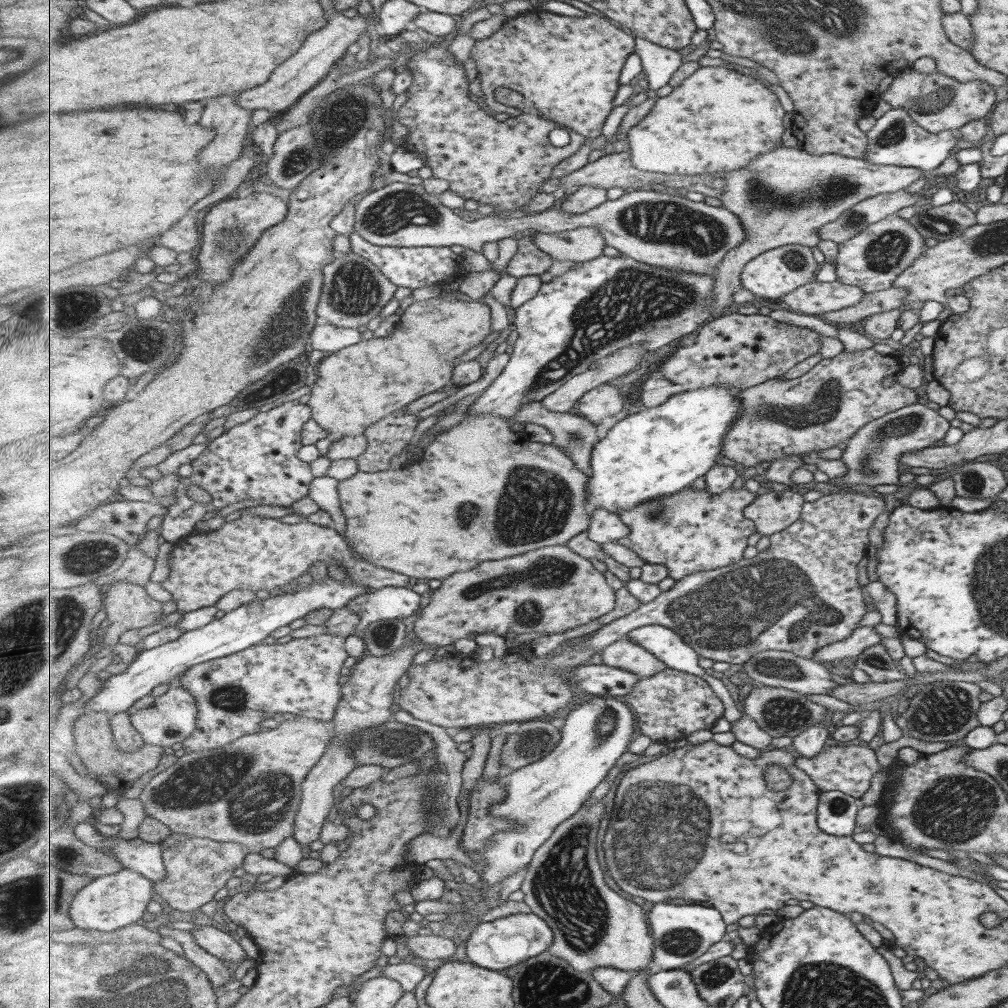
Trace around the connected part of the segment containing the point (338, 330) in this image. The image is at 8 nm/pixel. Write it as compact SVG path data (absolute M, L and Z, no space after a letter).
M321 321L320 326L312 332L313 347L315 350L323 351L326 355L343 351L363 342L360 330L339 327L327 321Z

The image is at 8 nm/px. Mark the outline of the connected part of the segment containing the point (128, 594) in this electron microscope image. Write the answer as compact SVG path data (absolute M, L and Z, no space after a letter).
M114 582L104 586L104 611L118 635L155 625L164 619L164 602L152 597L146 587L130 582Z

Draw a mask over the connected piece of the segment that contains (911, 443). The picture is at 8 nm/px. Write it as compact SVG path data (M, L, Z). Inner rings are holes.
M917 402L899 408L895 412L889 412L866 424L847 440L848 446L843 450L840 460L848 467L848 473L839 479L830 479L829 482L840 487L851 487L853 484L872 487L878 484L899 484L898 476L901 475L903 467L897 463L896 458L904 453L934 446L933 444L944 438L950 427L948 420L944 419L937 410Z

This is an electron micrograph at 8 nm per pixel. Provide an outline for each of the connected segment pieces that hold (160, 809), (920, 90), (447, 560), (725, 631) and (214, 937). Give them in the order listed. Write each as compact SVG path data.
M302 716L284 721L276 728L262 730L256 734L248 735L234 742L231 742L228 747L210 749L200 752L187 753L183 757L170 766L167 770L158 773L150 783L145 787L140 799L145 805L145 810L148 816L157 818L167 824L174 832L184 832L190 836L207 837L216 841L221 841L226 844L242 844L248 852L262 852L266 848L277 848L290 837L295 836L296 820L298 820L298 813L300 812L301 804L304 798L304 781L311 774L312 769L318 764L319 760L328 752L330 740L333 739L333 723L324 722L323 720Z
M912 67L895 76L882 96L892 108L908 108L908 116L928 133L940 133L960 129L962 126L982 119L994 109L996 89L981 81L960 83L937 70L936 74L920 74Z
M496 413L470 415L458 425L440 435L426 450L422 458L402 470L390 469L382 472L360 471L356 476L341 481L339 491L341 492L341 503L345 515L348 518L347 538L352 541L354 549L358 551L366 561L377 564L378 567L394 570L416 579L438 579L446 580L450 576L474 570L482 563L492 560L505 560L522 556L526 552L556 545L569 545L576 536L589 531L592 526L594 515L594 504L589 502L589 480L586 471L570 458L566 450L556 444L545 444L532 442L532 440L518 440L512 430L514 421L508 417Z
M834 493L824 495L816 501L807 502L805 504L803 515L798 522L795 522L786 531L779 532L776 536L772 536L772 548L762 552L758 558L754 560L742 560L740 563L733 564L727 568L720 568L716 571L707 571L692 574L684 580L678 581L672 589L662 593L654 602L650 604L643 604L639 610L634 614L626 616L608 626L602 627L599 631L593 632L593 635L585 642L585 648L600 648L605 649L612 646L615 642L626 638L630 633L636 629L646 626L666 626L680 633L685 641L692 645L699 651L703 658L711 658L715 662L729 662L731 664L744 665L754 656L762 651L774 651L776 649L781 651L795 652L798 656L806 657L815 660L815 650L844 640L847 636L852 634L852 630L858 626L858 622L862 620L862 616L868 612L866 606L866 596L860 590L858 584L858 562L864 558L864 552L870 545L868 542L868 531L874 527L874 523L878 517L886 515L886 504L881 496L876 494L861 494L859 493Z
M204 925L192 930L191 933L202 948L229 962L233 967L238 966L239 962L245 957L251 957L246 952L243 944L240 941L238 942L232 934L224 932L224 930Z

